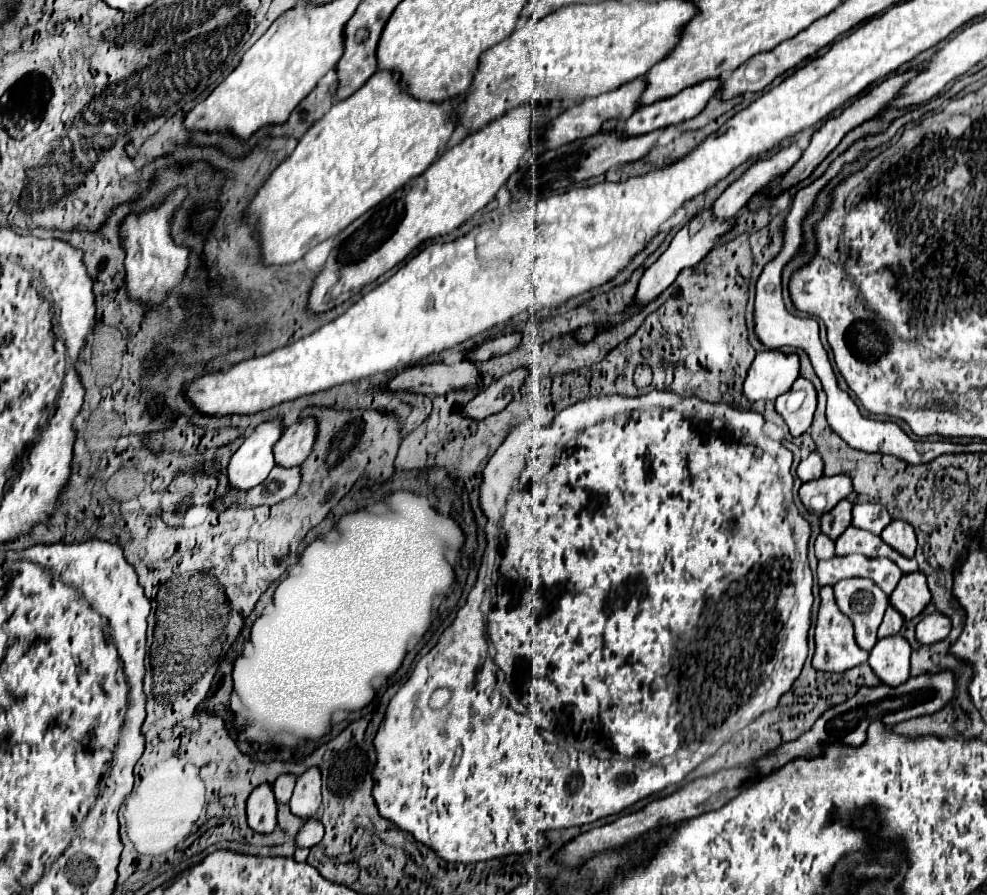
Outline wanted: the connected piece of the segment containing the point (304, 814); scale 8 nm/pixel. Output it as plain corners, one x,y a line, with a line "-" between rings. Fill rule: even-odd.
309,769
297,779
293,797
289,801
291,813
301,819
311,819
321,807
321,777
319,769

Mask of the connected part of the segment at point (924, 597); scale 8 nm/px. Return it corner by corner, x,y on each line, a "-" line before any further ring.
921,571
903,575
899,585
889,597
889,603
903,615
903,619
917,617
931,601
931,593
927,587
927,579

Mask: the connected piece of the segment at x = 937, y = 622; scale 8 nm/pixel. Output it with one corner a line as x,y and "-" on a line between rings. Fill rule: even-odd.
933,613
929,617
923,617
915,627
915,639
921,645
931,645
941,639
945,639
951,631
951,621
947,617
939,617
939,613

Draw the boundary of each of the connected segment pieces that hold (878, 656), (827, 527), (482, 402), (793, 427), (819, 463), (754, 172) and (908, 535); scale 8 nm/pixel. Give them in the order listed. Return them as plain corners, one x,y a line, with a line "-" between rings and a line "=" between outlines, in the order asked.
895,635
877,641
869,655
869,665
883,685
897,687
909,677
909,657
909,643
901,635
=
847,499
839,501
831,513
825,513
821,517
821,531
829,535
833,541
839,539
839,535
851,525
851,509
853,509
851,501
=
515,369
513,373
503,375
501,379
493,381
489,387
479,391
477,397
471,399
461,409
463,415
479,421
479,419
485,419
485,417
489,417
493,413
499,413
501,409
505,409
511,403
513,395
519,391
525,377
527,377
525,369
=
799,377
799,379
793,383
791,391
799,391
799,389
807,391
807,397
805,397
803,405
801,405
797,411
791,413
791,411
787,409
787,395
777,397
777,403
775,403
777,413
785,419
787,427
789,427
789,433
791,433
793,437
799,437
801,433
805,433
805,431
809,429
809,425
811,425
811,421
813,421
815,407
817,407
817,393
815,393
815,387
811,385
811,381
=
809,453
809,457
805,457
799,467
797,467
797,475
803,483
807,481
813,481
813,479
819,479
823,477
823,459
819,457
819,453
=
791,143
789,147
783,147
781,151
777,151
775,155
767,157
767,159
759,159
755,161
713,205
715,215
717,217
735,217
739,209
743,209
749,199
759,193
769,181
773,181
775,177
783,175
787,169
791,169
791,165
795,165
795,161
799,161
801,157
801,149
797,143
=
891,521
891,525
887,525
887,529
883,529
881,539
907,559
911,559
915,555
915,547
917,547
915,531
905,521

